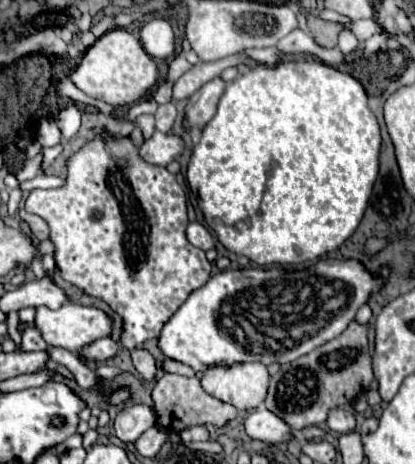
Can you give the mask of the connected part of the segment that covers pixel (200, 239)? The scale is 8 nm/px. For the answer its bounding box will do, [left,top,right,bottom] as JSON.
[187,223,215,251]

